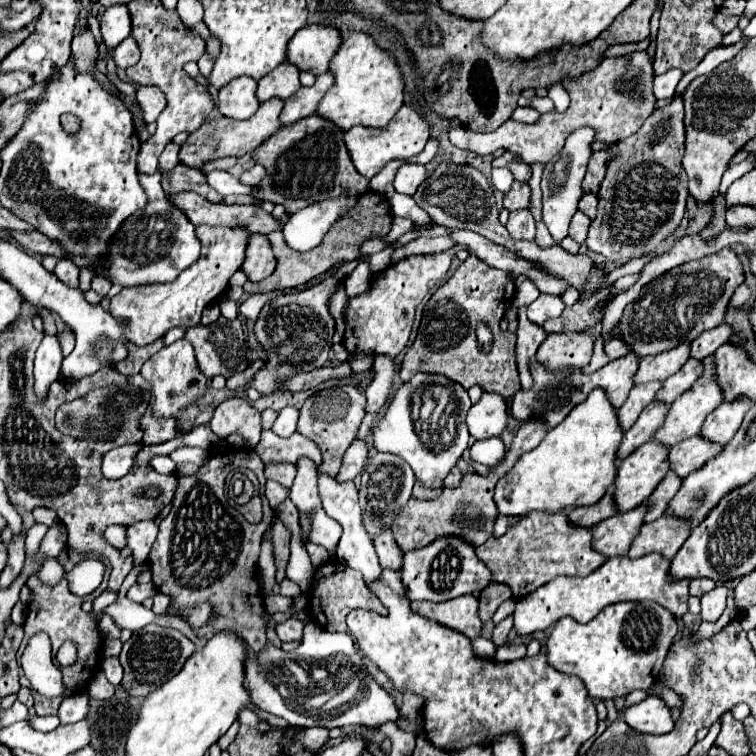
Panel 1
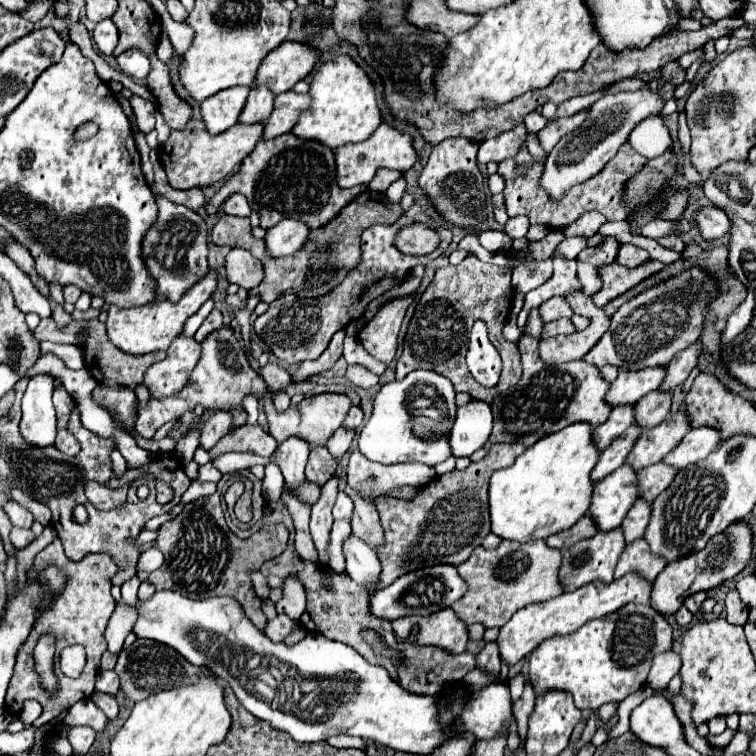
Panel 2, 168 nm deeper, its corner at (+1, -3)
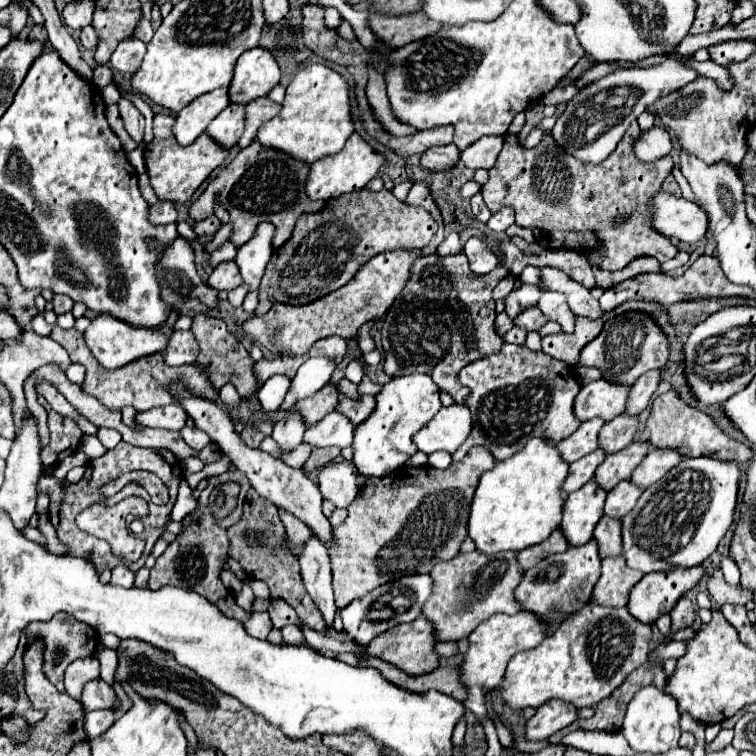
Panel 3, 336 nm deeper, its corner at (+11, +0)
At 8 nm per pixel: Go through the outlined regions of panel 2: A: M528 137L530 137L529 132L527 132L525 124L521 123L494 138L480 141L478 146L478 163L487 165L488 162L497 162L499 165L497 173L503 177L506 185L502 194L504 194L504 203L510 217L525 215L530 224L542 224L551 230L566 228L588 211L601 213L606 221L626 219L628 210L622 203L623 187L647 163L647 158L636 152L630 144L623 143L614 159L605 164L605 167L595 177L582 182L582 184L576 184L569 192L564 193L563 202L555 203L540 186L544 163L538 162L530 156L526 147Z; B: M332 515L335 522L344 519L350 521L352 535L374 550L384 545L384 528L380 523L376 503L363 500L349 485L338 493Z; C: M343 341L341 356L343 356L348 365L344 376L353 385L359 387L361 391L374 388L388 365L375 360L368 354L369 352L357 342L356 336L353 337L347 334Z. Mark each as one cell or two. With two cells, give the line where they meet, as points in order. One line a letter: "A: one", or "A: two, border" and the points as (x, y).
A: two, border (525, 145), (512, 157), (503, 159), (498, 163)
B: two, border (344, 490), (354, 505), (351, 521)
C: two, border (348, 366), (353, 363), (360, 363), (379, 376)

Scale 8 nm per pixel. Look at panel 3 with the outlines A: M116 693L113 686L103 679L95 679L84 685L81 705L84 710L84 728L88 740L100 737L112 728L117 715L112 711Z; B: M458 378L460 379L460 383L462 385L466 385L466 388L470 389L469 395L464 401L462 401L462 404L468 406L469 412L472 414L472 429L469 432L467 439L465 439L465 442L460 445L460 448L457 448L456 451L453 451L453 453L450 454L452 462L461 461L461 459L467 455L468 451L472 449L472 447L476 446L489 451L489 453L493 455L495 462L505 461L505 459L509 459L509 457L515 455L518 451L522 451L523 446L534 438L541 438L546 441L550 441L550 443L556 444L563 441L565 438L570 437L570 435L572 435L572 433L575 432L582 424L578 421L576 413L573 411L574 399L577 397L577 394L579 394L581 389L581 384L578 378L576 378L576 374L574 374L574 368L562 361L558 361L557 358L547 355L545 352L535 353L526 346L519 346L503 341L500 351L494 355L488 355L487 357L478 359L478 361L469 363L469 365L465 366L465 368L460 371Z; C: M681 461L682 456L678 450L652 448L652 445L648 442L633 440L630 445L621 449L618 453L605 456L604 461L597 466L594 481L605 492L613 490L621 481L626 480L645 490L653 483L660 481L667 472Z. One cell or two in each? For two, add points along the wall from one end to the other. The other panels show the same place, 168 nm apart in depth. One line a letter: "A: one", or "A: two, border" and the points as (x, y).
A: two, border (111, 709), (99, 708), (84, 712)
B: one
C: two, border (652, 448), (632, 471), (629, 479)

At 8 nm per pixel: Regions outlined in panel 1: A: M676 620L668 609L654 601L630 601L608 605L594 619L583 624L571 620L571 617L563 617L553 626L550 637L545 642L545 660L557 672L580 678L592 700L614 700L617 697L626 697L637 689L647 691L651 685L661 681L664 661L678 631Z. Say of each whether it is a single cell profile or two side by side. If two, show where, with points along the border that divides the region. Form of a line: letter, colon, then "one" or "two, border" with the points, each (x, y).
A: one

